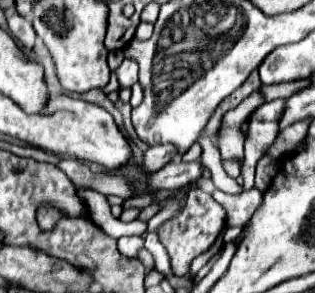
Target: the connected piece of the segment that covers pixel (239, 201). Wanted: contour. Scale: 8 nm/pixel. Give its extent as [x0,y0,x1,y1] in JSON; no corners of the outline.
[212,187,262,227]

